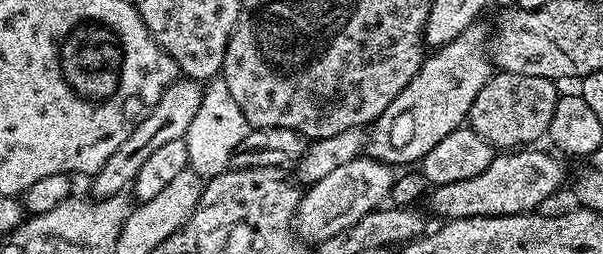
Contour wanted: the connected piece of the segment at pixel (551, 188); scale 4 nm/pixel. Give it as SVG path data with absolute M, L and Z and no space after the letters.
M538 147L499 152L492 163L488 163L488 168L480 171L480 175L472 175L472 179L460 179L458 183L433 186L425 198L425 208L431 214L434 212L436 216L442 217L438 219L446 221L533 213L562 185L562 169L557 161L559 158L553 152L550 153L541 153Z

